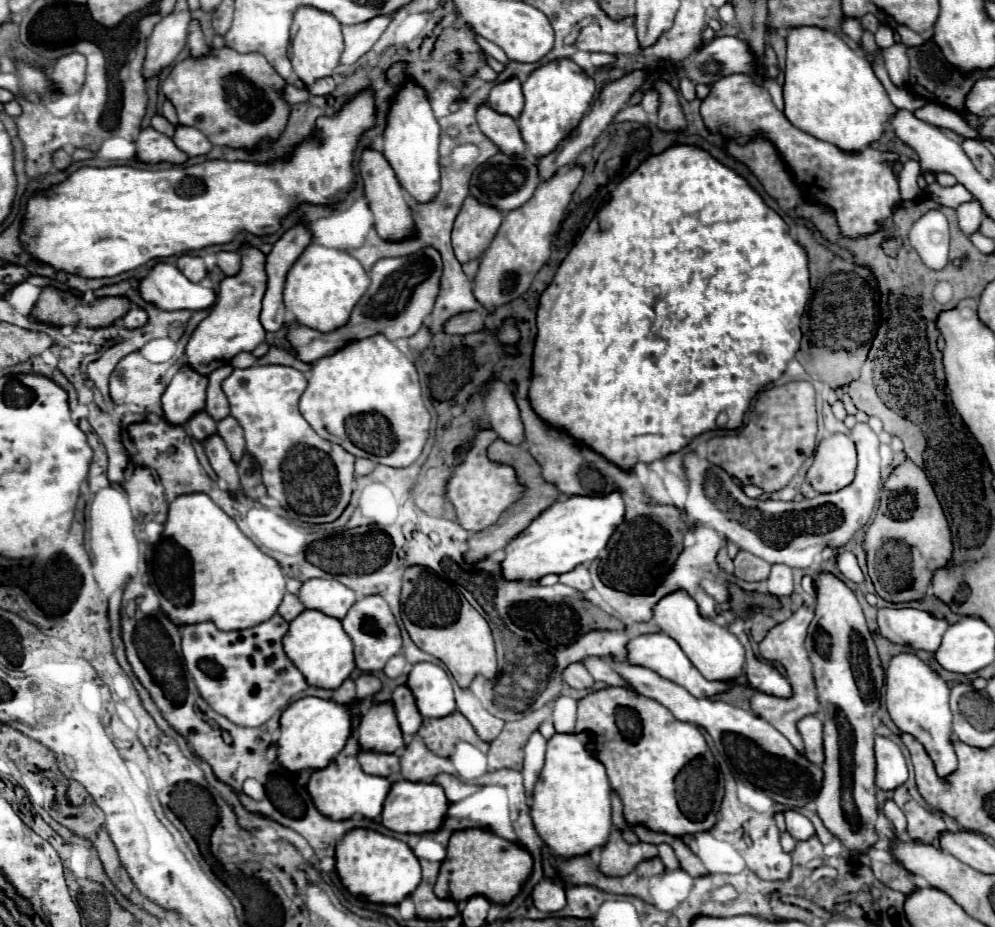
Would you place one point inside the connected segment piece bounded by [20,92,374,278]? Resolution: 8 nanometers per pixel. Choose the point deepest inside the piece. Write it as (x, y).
(99, 222)

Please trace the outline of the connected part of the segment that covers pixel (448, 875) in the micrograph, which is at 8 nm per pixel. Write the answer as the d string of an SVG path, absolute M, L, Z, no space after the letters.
M482 828L458 830L450 838L448 856L442 862L434 892L438 898L450 898L456 902L472 896L486 896L494 904L508 904L520 894L524 882L532 876L532 870L534 858L520 844Z

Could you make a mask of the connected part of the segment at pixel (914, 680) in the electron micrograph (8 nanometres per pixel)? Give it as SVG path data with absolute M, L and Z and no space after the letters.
M912 652L896 654L886 670L886 706L892 722L900 732L912 734L930 754L940 776L956 770L956 754L952 748L952 712L948 706L948 684L922 658Z

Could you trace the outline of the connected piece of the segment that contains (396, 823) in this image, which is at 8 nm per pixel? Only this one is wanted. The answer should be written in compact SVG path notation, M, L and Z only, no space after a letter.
M396 780L392 790L384 802L382 810L382 824L394 832L404 834L428 834L442 828L444 818L448 814L450 802L442 790L442 786L432 782L410 782L410 780Z

